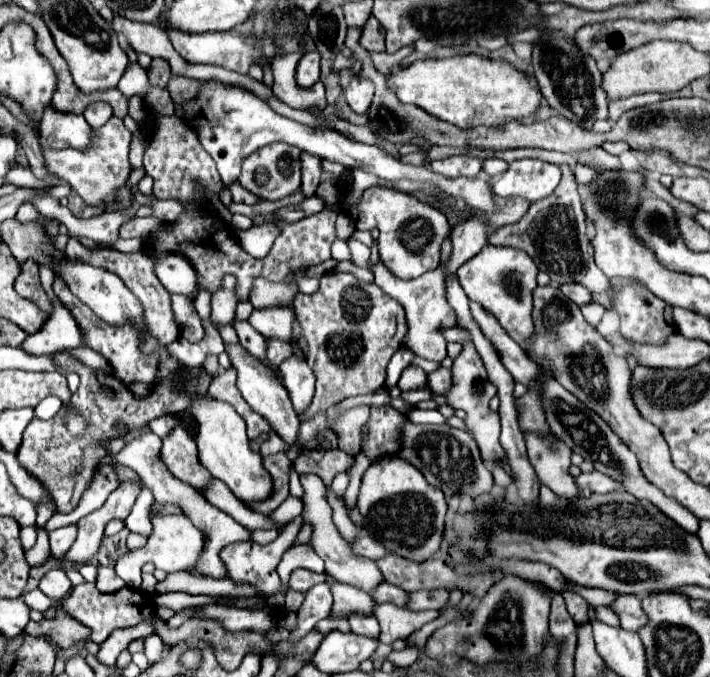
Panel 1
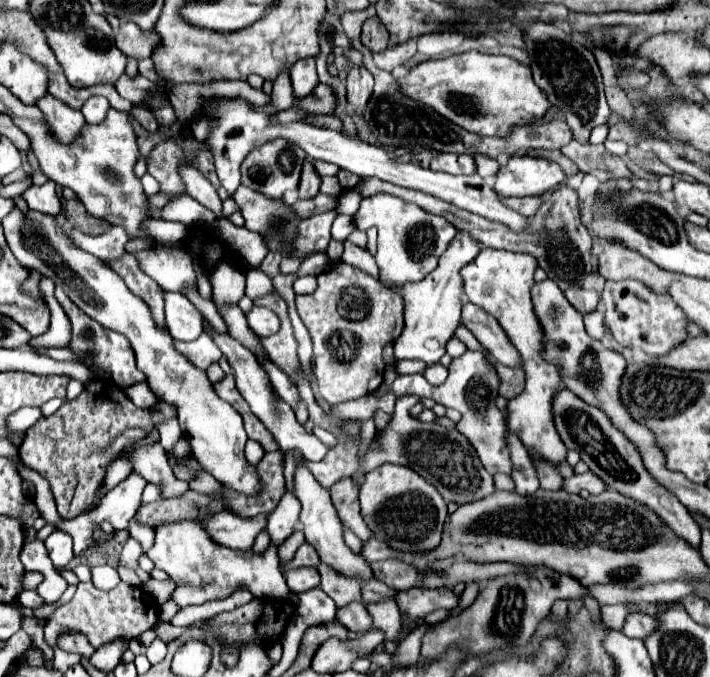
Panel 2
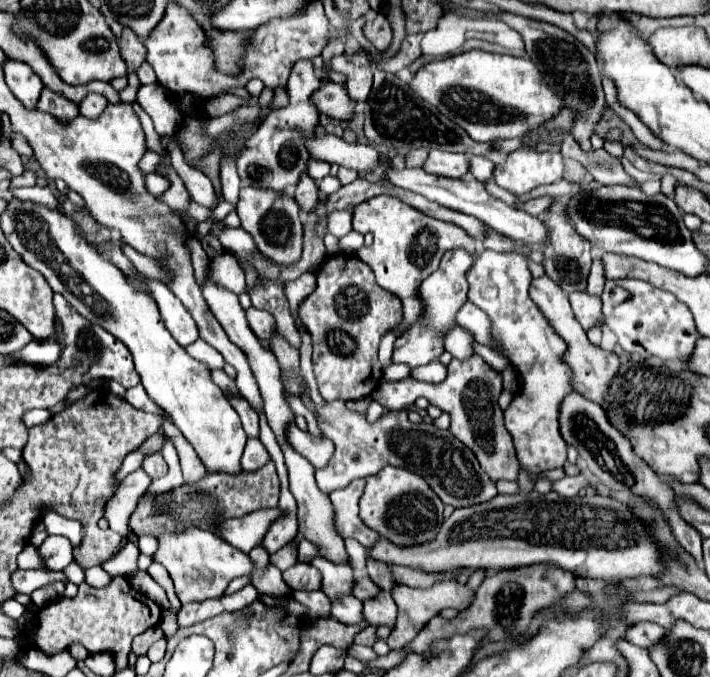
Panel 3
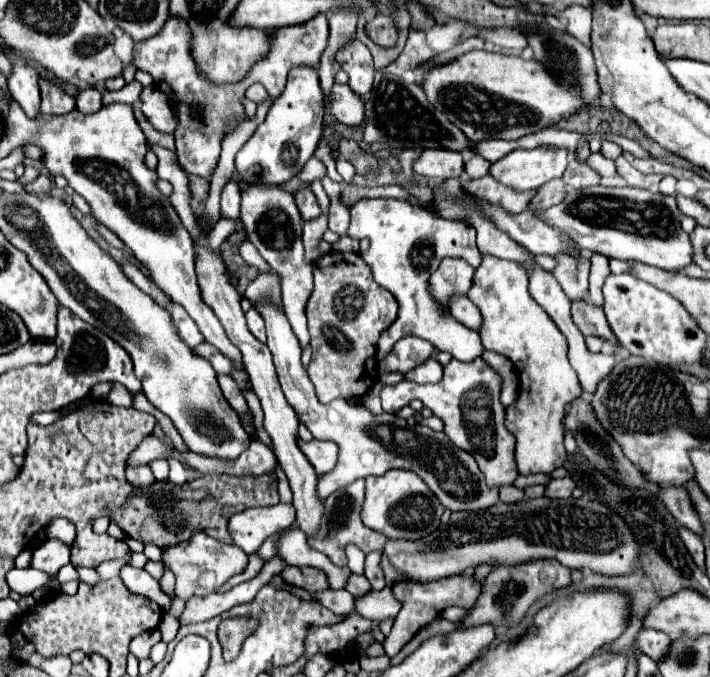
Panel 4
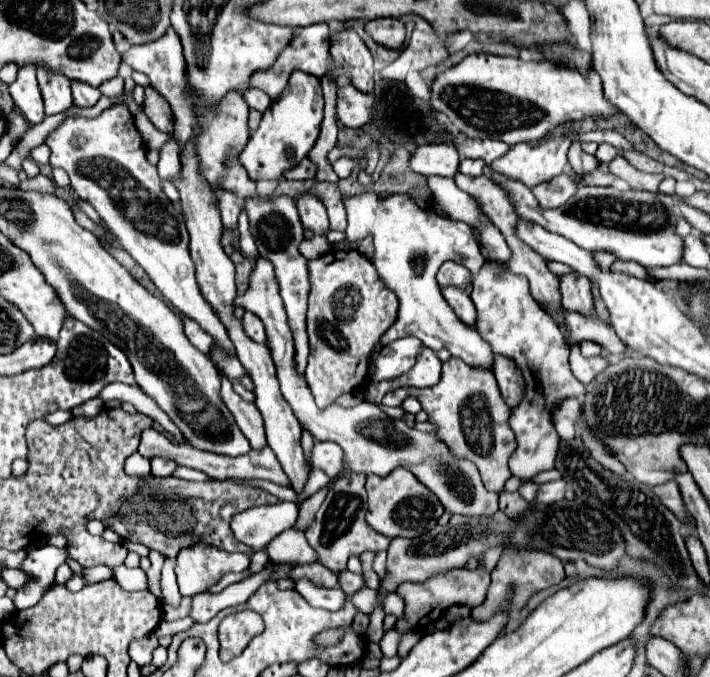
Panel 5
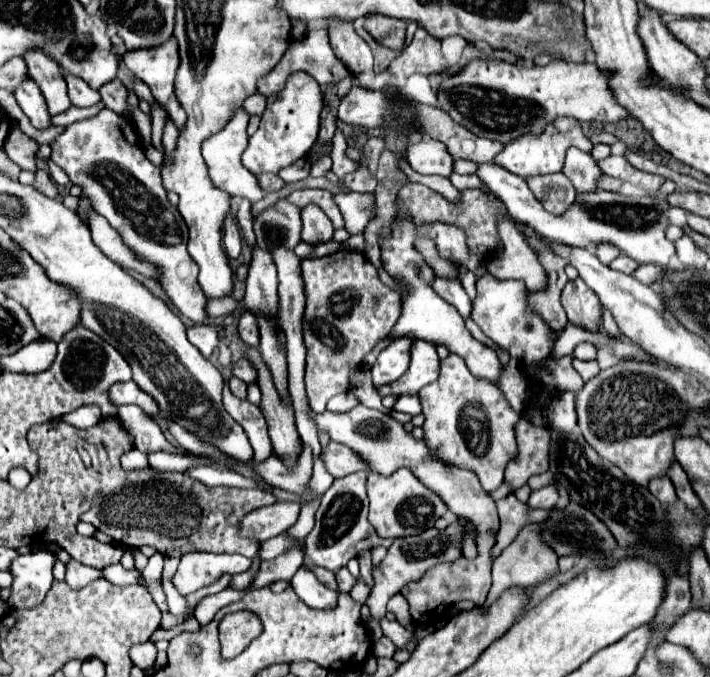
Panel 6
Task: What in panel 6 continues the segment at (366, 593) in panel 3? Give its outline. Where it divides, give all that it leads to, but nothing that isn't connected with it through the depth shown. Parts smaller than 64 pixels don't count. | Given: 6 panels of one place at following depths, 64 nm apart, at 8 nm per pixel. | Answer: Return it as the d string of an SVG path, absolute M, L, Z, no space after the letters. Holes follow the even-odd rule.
M340 568L340 570L336 572L336 580L338 580L340 592L350 592L352 586L356 584L356 578L348 572L348 568Z

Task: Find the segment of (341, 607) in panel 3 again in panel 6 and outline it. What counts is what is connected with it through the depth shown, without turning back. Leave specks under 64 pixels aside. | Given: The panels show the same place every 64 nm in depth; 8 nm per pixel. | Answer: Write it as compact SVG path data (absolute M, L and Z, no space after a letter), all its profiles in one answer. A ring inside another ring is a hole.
M300 568L294 578L290 580L294 592L302 598L304 604L308 604L310 608L334 608L336 600L338 600L338 590L328 590L324 584L318 582L318 578L306 570Z

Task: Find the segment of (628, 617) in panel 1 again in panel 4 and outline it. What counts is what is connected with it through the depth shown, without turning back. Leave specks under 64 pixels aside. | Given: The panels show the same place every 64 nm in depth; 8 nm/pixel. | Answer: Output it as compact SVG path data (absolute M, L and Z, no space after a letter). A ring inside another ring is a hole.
M642 628L636 636L636 646L648 654L652 660L660 660L668 648L670 648L670 640L668 636L664 636L664 632L656 632L652 628Z

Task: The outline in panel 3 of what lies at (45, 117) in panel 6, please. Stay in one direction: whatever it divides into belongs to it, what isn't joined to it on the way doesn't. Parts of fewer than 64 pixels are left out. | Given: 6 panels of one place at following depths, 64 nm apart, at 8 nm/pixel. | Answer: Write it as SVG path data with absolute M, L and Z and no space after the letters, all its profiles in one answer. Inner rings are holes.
M8 58L4 60L2 70L4 70L4 78L6 78L6 84L8 84L10 92L26 108L34 108L36 102L38 102L38 98L40 98L40 92L44 88L40 76L26 62L8 60Z

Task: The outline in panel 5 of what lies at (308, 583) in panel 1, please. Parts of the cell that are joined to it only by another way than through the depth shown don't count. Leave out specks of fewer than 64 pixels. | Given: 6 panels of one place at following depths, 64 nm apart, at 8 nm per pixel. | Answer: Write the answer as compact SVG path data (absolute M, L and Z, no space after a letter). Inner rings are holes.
M304 564L304 566L296 566L292 568L292 572L288 572L290 580L302 580L308 578L312 580L316 586L324 586L324 588L336 588L338 586L338 578L328 572L328 568L324 568L322 564Z

